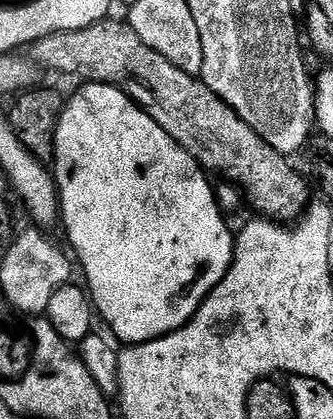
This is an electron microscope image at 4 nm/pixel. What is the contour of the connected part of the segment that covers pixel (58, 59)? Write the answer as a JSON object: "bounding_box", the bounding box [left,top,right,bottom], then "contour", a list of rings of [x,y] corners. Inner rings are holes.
{"bounding_box":[28,20,312,223],"contour":[[[114,20],[97,21],[83,29],[48,35],[29,46],[28,56],[43,70],[55,69],[58,73],[79,77],[79,82],[118,86],[121,93],[127,93],[147,115],[156,119],[156,123],[160,123],[160,127],[164,127],[164,131],[168,131],[168,135],[172,135],[172,139],[176,139],[176,143],[184,147],[188,155],[197,159],[203,169],[215,169],[226,176],[223,178],[227,182],[237,185],[248,205],[250,201],[251,207],[258,212],[255,214],[279,223],[297,222],[311,204],[312,196],[305,179],[290,166],[291,158],[264,143],[260,135],[256,135],[256,131],[248,127],[240,115],[236,115],[232,106],[225,105],[195,74],[180,71],[180,67],[168,63],[164,55],[152,51],[152,47],[148,47],[148,43],[144,43],[144,39],[140,39],[140,35],[136,35],[134,28],[125,20]]]}

